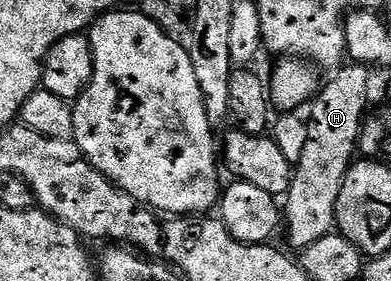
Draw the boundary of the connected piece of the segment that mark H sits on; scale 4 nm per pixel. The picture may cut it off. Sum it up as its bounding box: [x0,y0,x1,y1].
[285,64,371,252]

